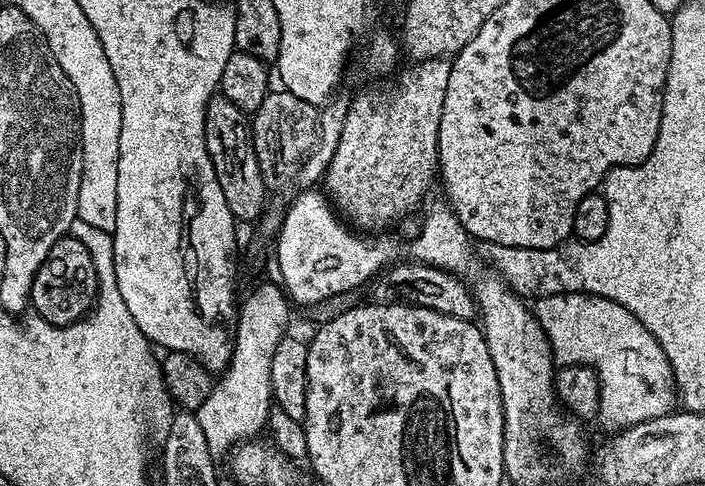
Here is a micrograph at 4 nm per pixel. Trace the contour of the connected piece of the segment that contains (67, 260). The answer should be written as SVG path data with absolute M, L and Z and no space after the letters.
M69 234L63 236L58 242L54 242L50 254L46 254L46 262L39 268L34 284L31 286L29 303L41 320L47 324L53 324L55 328L64 328L67 324L73 324L76 320L81 319L93 307L97 291L96 267L90 258L90 250L82 246L79 238Z

